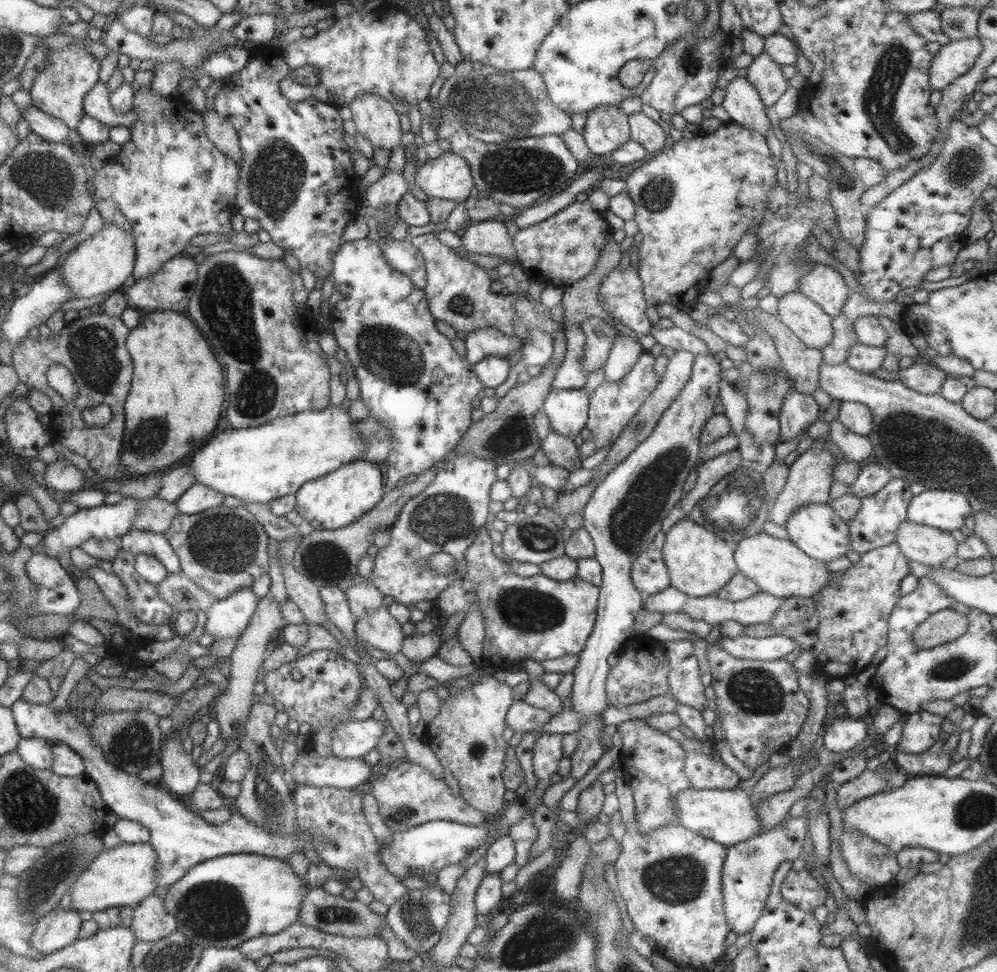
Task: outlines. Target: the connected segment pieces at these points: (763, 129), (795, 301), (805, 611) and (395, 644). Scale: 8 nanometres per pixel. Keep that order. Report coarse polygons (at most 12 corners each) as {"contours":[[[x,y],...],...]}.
{"contours":[[[746,77],[723,89],[730,122],[765,137],[766,106]],[[800,292],[777,302],[781,323],[804,345],[822,350],[831,318]],[[789,597],[770,619],[798,650],[817,640],[812,597]],[[384,605],[354,621],[354,632],[388,658],[401,652],[401,624]]]}

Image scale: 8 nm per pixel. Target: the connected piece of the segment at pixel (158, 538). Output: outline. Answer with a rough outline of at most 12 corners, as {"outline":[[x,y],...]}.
{"outline":[[129,530],[116,539],[123,551],[154,556],[168,574],[179,559],[161,533]]}

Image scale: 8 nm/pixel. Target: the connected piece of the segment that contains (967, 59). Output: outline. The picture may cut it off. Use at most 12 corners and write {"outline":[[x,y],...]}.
{"outline":[[977,35],[940,45],[928,68],[941,91],[980,52]]}

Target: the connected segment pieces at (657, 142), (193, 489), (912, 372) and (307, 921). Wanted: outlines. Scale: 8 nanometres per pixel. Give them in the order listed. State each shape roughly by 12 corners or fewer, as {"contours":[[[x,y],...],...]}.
{"contours":[[[641,112],[629,114],[630,139],[648,153],[667,146],[659,124]],[[195,483],[174,504],[192,515],[221,505],[224,495]],[[918,361],[899,369],[897,380],[914,392],[939,393],[947,377]],[[311,888],[303,926],[344,938],[376,936],[386,924],[356,899]]]}

